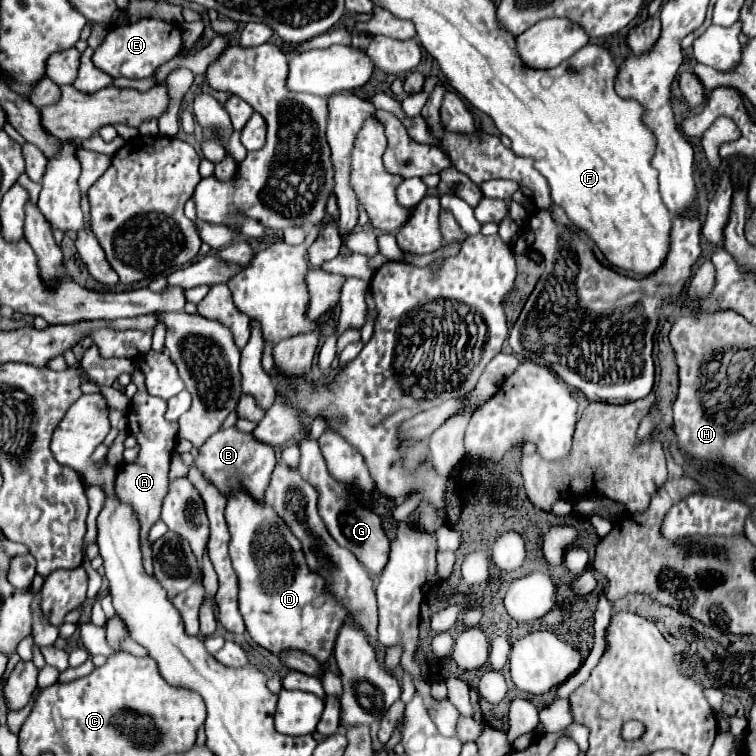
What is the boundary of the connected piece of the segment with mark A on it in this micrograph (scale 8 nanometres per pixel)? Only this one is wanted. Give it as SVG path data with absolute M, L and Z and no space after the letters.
M142 372L132 374L132 382L138 386L138 392L132 398L132 406L128 408L128 430L134 434L134 438L140 444L140 452L132 464L124 464L116 476L116 496L130 504L138 522L140 522L140 542L143 553L143 564L145 571L152 574L152 556L150 556L150 544L146 542L146 534L150 526L160 518L160 506L168 492L168 468L170 458L176 446L176 432L178 422L168 422L164 418L166 414L166 400L150 396L144 390L144 376Z

